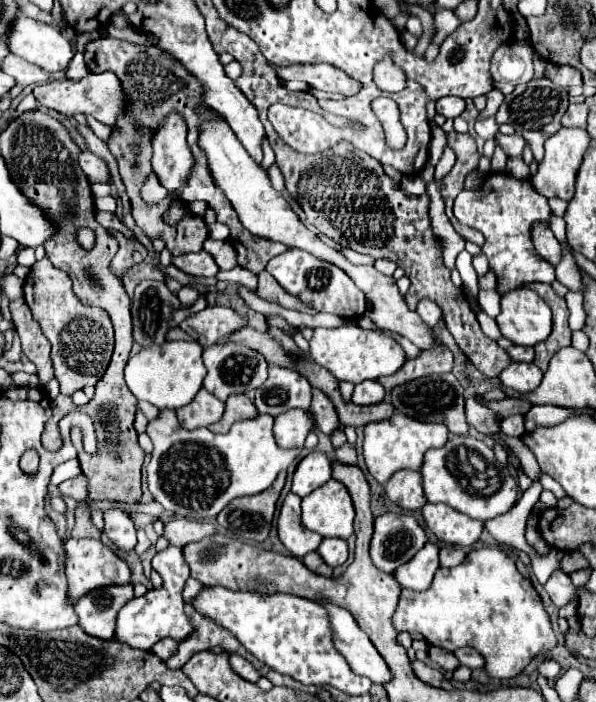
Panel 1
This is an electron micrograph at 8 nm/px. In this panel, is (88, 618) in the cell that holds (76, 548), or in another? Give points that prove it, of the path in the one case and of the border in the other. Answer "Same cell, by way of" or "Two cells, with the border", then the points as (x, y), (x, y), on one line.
Two cells, with the border (74, 604), (78, 603), (78, 600), (83, 595), (86, 595), (89, 591), (94, 591), (95, 589), (108, 587), (109, 585), (130, 584)

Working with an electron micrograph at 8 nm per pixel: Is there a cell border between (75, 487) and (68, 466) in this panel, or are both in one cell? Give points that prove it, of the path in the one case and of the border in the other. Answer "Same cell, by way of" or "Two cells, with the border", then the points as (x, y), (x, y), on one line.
Two cells, with the border (58, 486), (61, 483), (63, 483), (63, 481), (68, 481), (73, 477), (77, 477), (77, 475), (80, 475), (82, 472)

